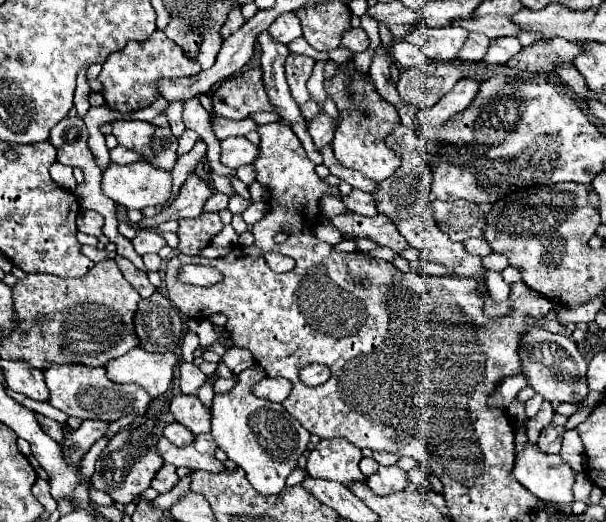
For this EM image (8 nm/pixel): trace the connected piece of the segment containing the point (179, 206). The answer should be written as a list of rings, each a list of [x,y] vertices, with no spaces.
[[[188,175],[186,183],[182,185],[182,191],[174,199],[174,203],[170,205],[170,208],[154,217],[144,217],[138,224],[141,228],[158,227],[161,223],[170,219],[178,221],[182,217],[196,217],[196,215],[202,213],[202,205],[206,203],[206,199],[210,195],[212,195],[212,191],[206,185],[206,181],[202,181],[196,175]]]

